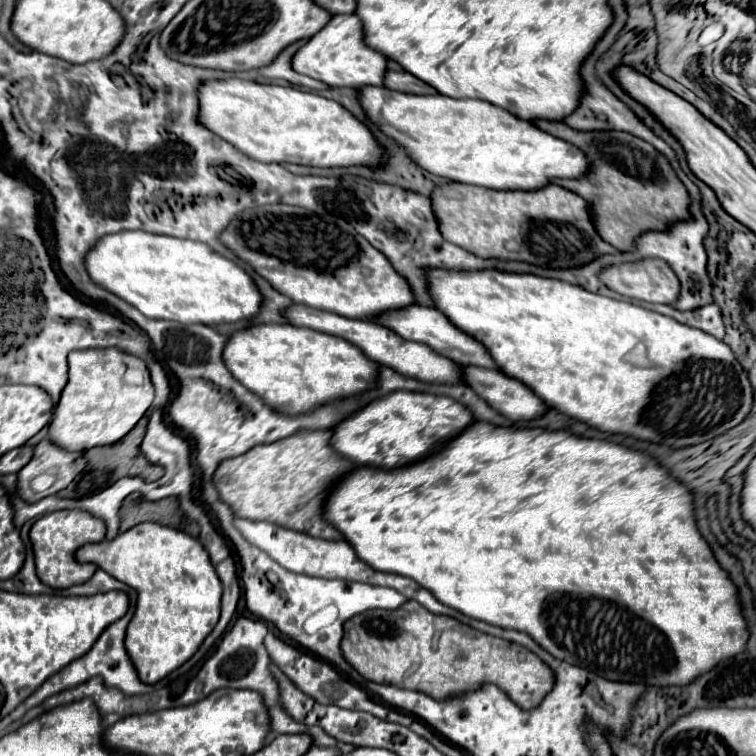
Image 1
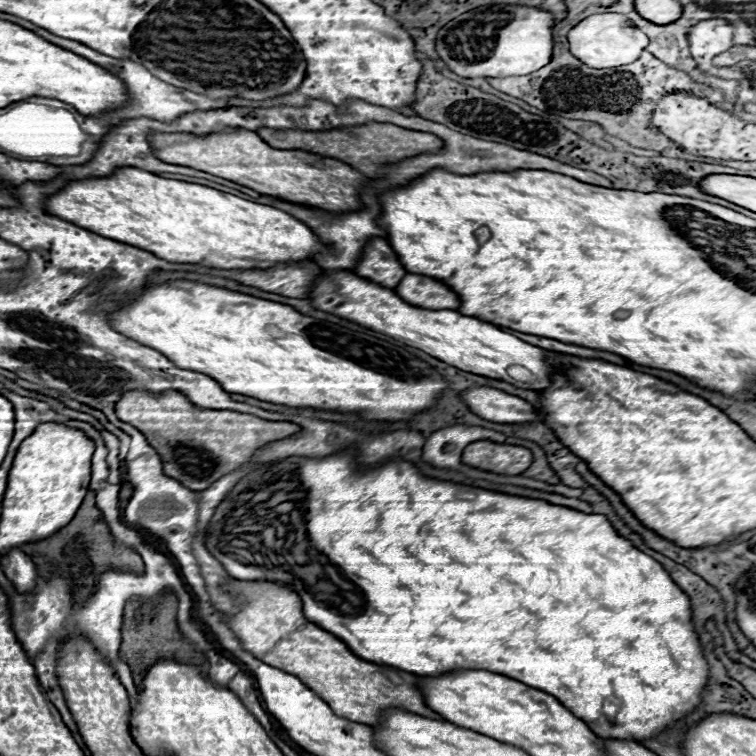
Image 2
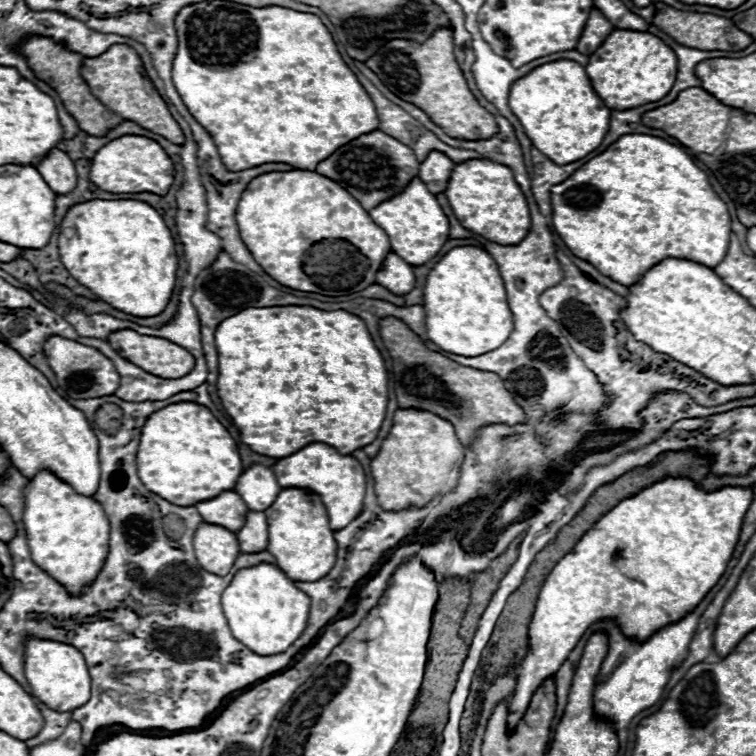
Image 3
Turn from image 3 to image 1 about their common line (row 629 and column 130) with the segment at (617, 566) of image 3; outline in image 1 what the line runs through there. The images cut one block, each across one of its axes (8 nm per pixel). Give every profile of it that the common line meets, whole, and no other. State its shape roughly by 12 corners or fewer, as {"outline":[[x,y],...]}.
{"outline":[[154,522],[78,548],[136,590],[144,684],[190,660],[222,586],[202,544]]}

